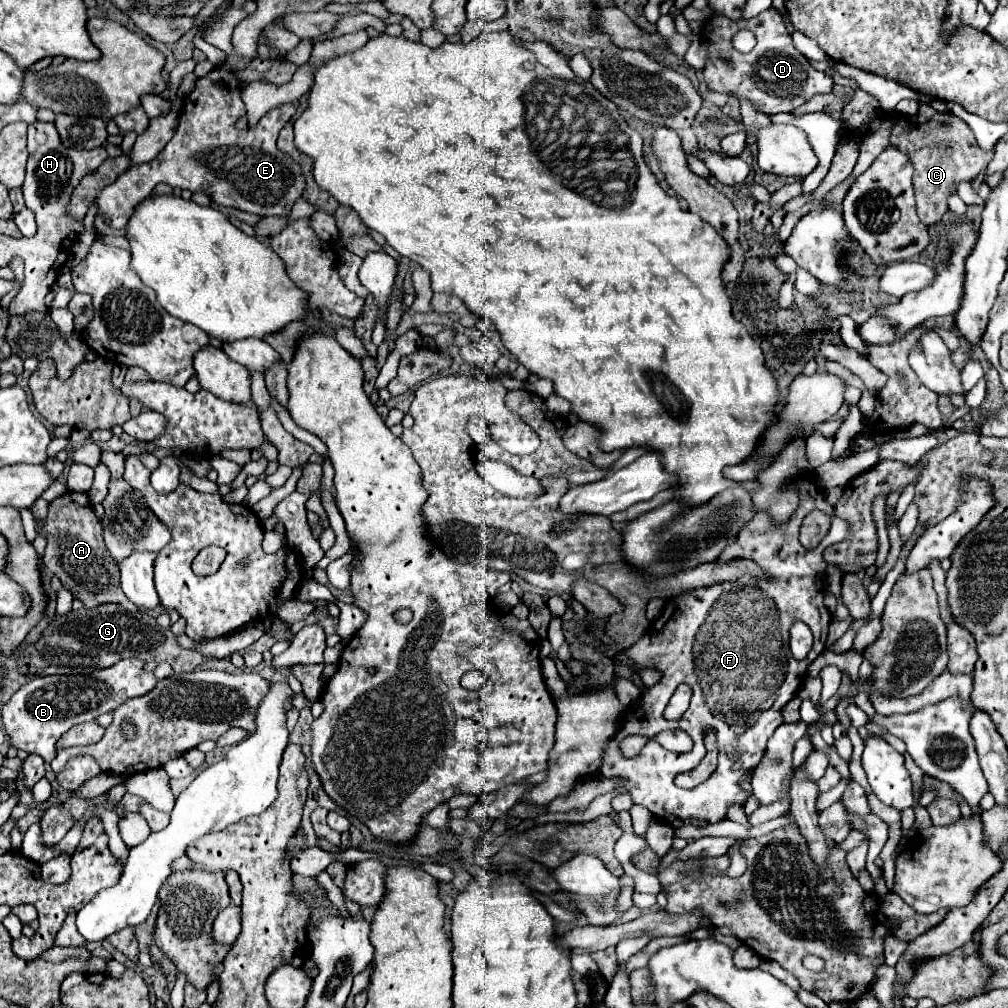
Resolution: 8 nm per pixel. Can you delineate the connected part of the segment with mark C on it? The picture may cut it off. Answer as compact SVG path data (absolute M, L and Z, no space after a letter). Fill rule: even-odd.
M921 106L917 116L901 116L901 114L895 116L891 144L897 144L897 148L901 148L903 152L909 152L909 158L913 160L913 166L915 166L915 176L913 176L915 198L917 198L917 208L921 210L921 222L925 226L937 224L943 218L943 214L947 212L947 198L957 190L957 184L961 180L973 180L993 158L993 150L985 152L977 146L977 140L975 140L971 128L963 120L959 120L957 116L941 114L941 112L933 110L931 106Z

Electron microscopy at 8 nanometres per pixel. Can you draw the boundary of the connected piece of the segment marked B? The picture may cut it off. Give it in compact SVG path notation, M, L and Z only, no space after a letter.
M121 660L113 668L95 670L91 674L77 676L45 676L33 678L21 686L11 700L3 706L3 726L17 750L39 754L45 762L55 758L55 742L73 726L81 722L93 722L99 714L113 712L129 698L149 694L157 678L153 672L143 672L145 662Z

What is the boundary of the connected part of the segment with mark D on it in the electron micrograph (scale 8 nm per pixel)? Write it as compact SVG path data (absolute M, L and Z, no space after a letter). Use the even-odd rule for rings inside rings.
M767 8L755 18L741 22L715 14L703 24L701 38L707 42L707 62L703 68L705 84L715 92L749 100L761 114L773 116L779 112L793 112L811 96L833 90L833 78L827 72L815 70L809 60L795 50L791 36L785 32L783 18L775 8ZM743 28L751 30L757 38L757 44L749 54L741 54L731 46L731 36Z

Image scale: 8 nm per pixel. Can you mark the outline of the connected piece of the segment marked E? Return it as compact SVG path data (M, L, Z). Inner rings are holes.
M231 6L223 18L207 30L205 40L211 40L213 46L227 54L225 64L213 68L211 74L195 82L195 90L189 94L195 96L195 102L187 100L185 110L181 112L181 124L167 146L151 162L131 166L95 198L99 212L111 222L111 228L125 228L135 204L147 198L157 184L203 192L219 206L245 210L257 216L289 216L295 200L303 194L305 178L301 174L301 166L277 148L279 130L295 114L299 106L297 100L269 110L259 120L257 128L235 128L235 122L245 116L241 90L247 84L241 80L241 72L253 58L241 58L235 54L231 34L245 16L245 10Z

